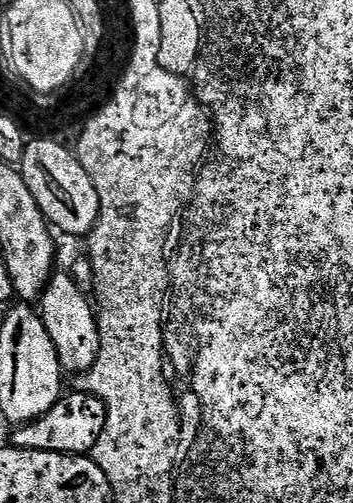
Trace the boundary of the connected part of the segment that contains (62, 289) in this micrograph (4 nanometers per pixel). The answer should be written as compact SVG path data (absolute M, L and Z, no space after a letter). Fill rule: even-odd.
M56 273L48 287L43 291L41 299L41 317L53 344L57 348L59 362L64 371L71 370L76 376L82 376L91 370L99 358L101 331L97 310L91 307L87 294L82 285L76 282L70 273Z

